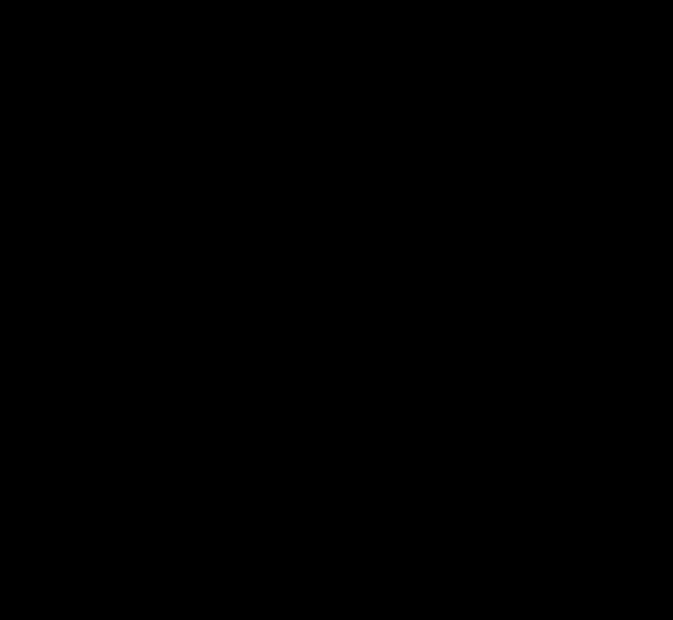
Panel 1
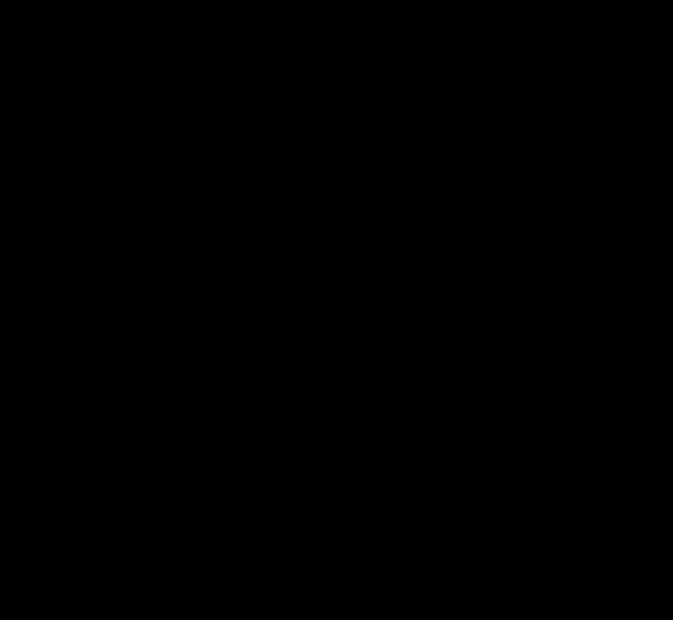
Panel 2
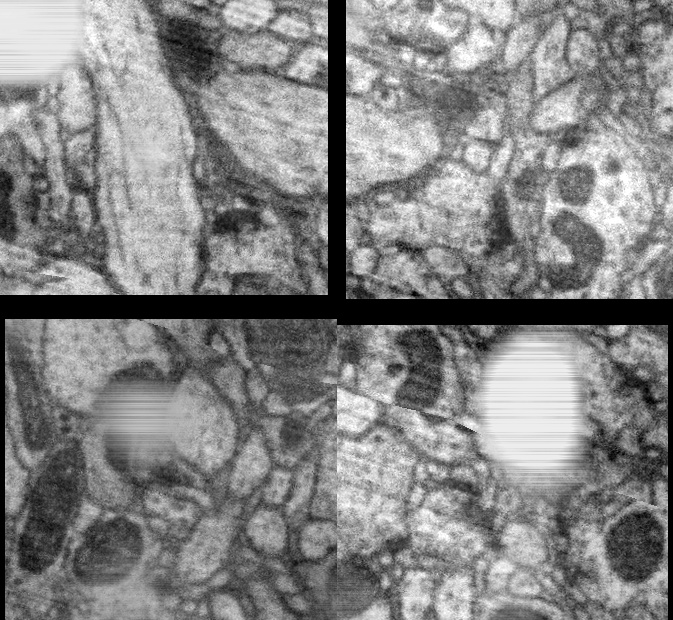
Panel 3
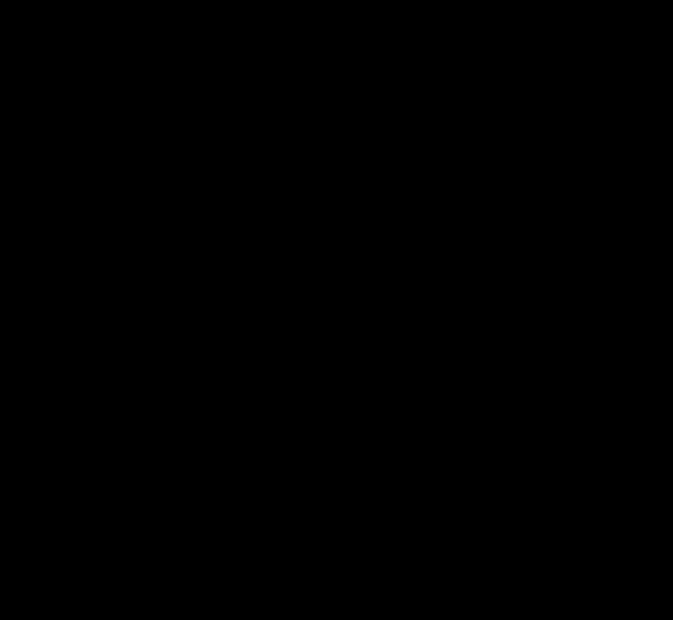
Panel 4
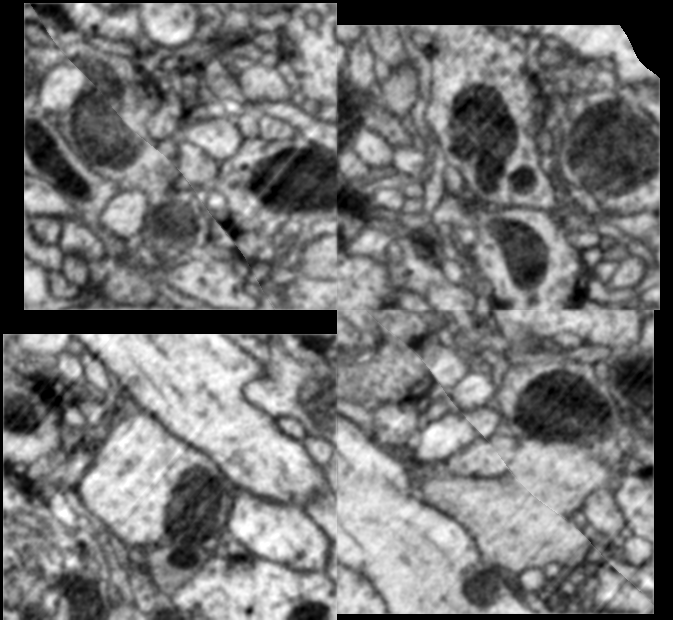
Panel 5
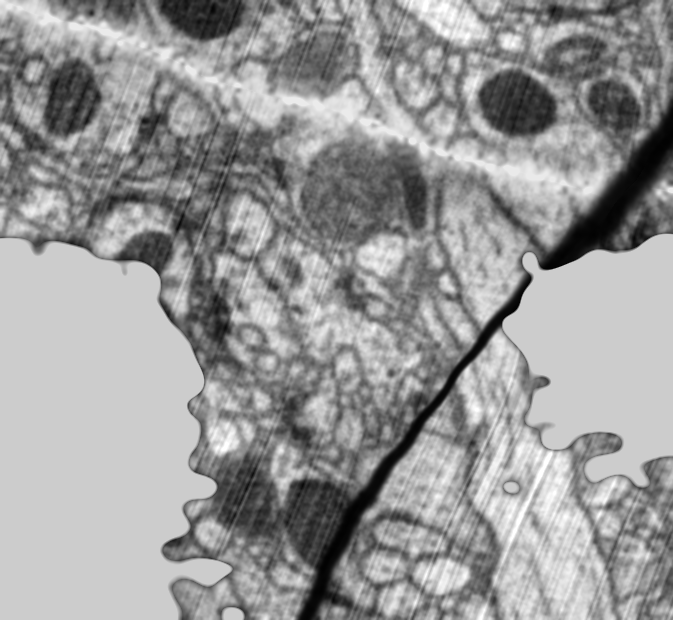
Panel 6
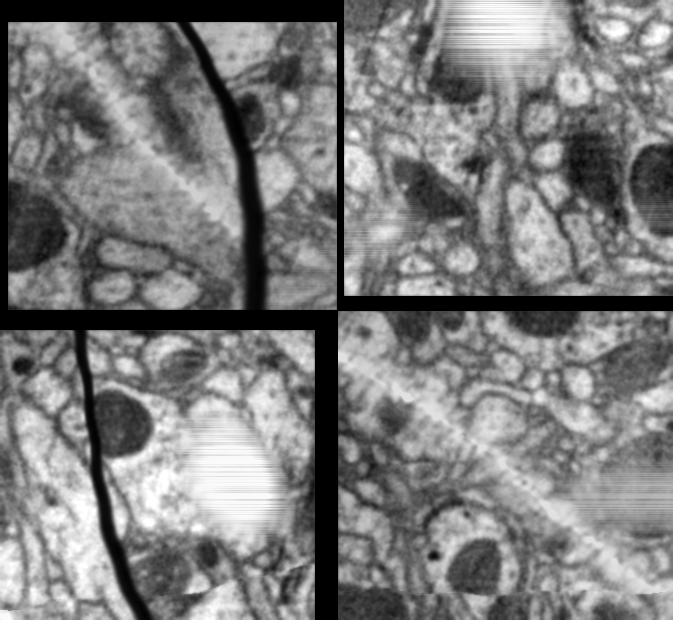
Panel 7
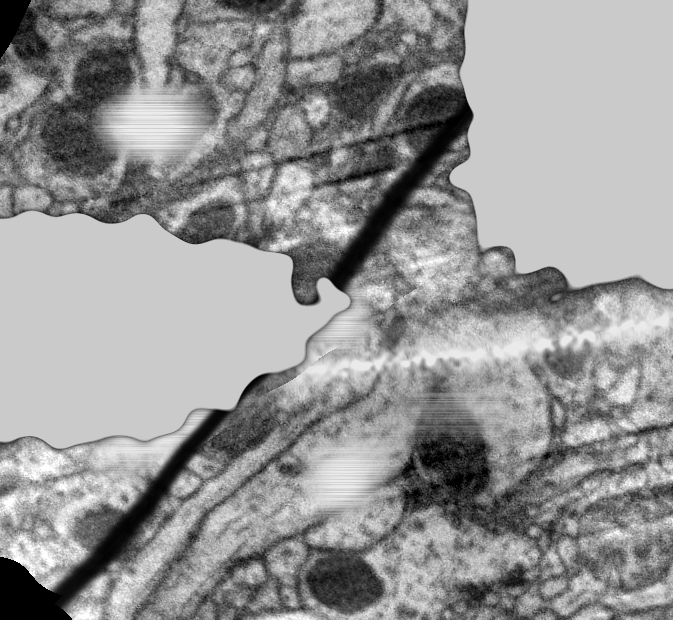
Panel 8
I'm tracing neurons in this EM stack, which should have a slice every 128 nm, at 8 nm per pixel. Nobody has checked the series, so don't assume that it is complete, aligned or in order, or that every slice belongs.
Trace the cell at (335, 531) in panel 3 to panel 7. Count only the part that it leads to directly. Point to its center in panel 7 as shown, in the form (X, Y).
(665, 397)

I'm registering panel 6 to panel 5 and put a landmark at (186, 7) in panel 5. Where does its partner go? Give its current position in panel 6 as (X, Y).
(214, 217)

